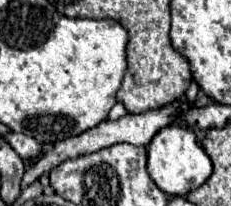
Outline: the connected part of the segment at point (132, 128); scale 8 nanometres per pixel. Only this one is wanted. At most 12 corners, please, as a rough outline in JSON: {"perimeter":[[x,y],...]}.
{"perimeter":[[179,101],[103,121],[59,141],[25,169],[23,187],[57,163],[123,143],[147,145],[177,119]]}

